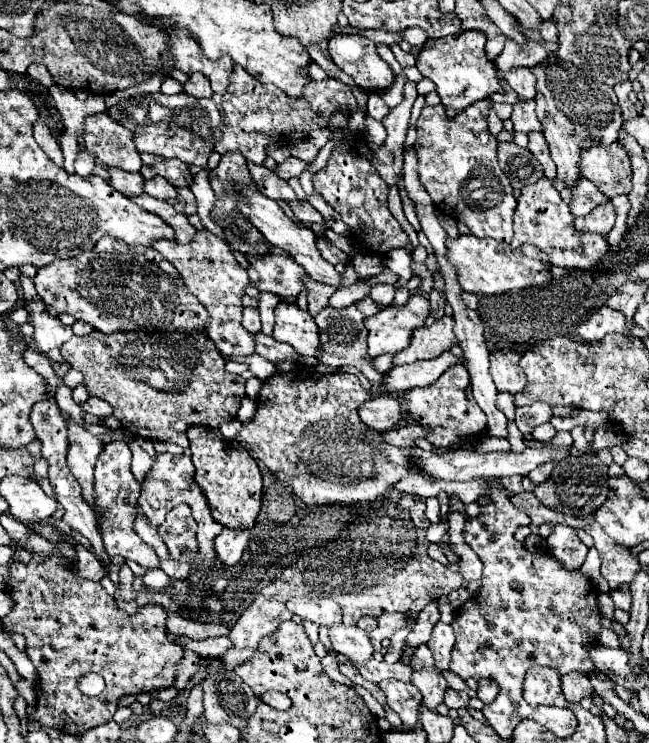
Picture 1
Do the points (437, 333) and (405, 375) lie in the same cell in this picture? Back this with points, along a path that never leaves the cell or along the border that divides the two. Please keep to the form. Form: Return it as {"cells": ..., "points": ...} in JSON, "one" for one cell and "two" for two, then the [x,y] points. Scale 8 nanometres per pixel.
{"cells":"two","points":[[392,365],[408,365],[420,360],[431,360],[444,352],[450,351]]}

